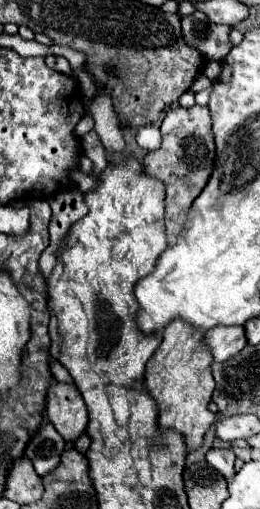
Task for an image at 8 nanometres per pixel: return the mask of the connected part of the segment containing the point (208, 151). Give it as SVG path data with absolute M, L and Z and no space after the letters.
M194 105L190 109L174 107L166 113L162 125L162 147L156 151L150 151L144 157L144 169L148 175L164 183L166 189L166 237L168 245L174 245L186 215L190 211L190 205L200 195L204 185L210 179L210 173L214 169L214 135L212 135L212 119L208 107Z

